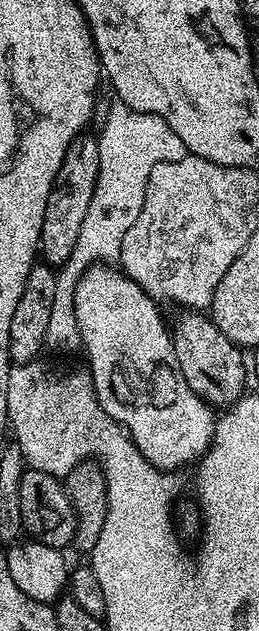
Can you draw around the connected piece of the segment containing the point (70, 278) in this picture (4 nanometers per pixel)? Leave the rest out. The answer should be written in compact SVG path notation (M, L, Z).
M113 102L106 115L101 133L98 133L99 173L95 192L92 193L88 213L80 225L76 247L66 263L56 271L52 314L48 316L47 348L63 347L70 351L79 346L78 322L74 312L74 290L80 277L95 265L114 265L120 260L120 245L124 233L132 229L140 209L144 209L144 189L148 185L148 173L164 161L180 161L188 154L184 141L156 114L132 111L123 103Z

